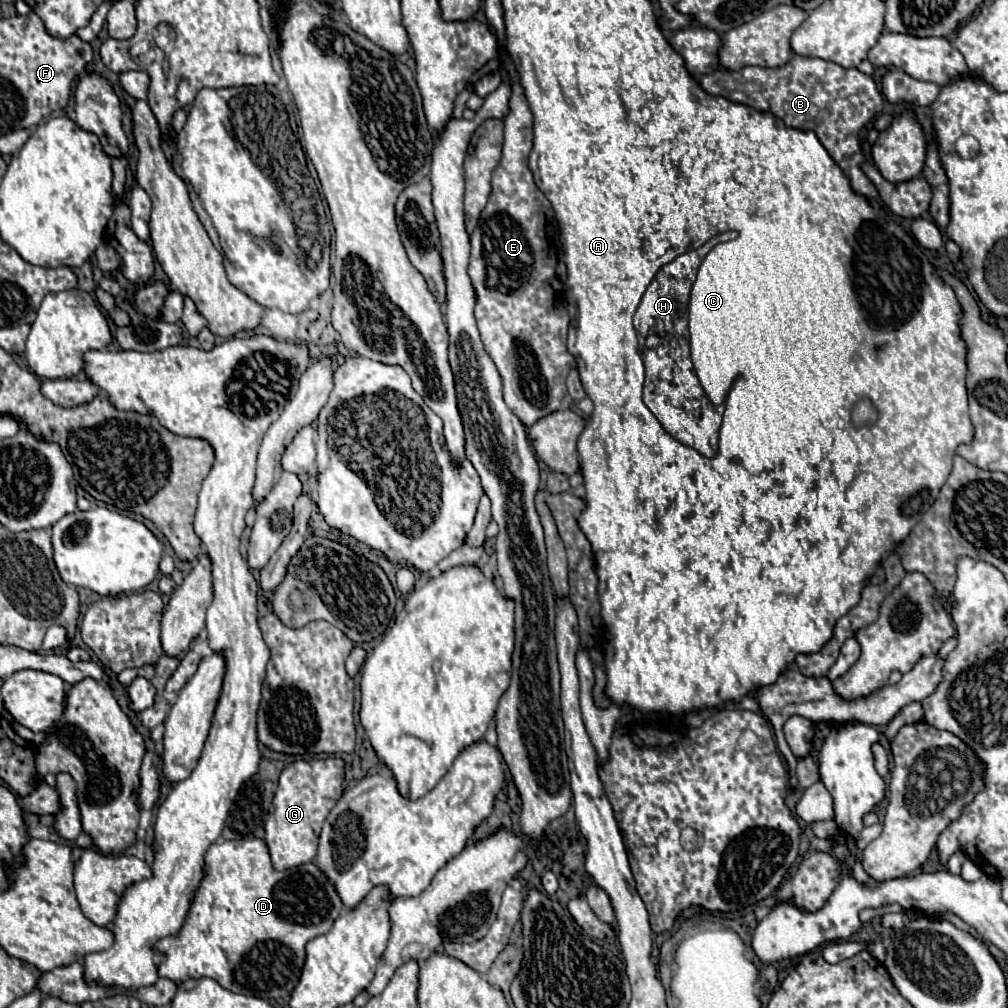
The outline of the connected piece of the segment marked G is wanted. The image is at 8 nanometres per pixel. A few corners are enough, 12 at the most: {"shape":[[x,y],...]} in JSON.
{"shape":[[341,757],[281,771],[265,841],[275,869],[315,859],[345,791]]}

